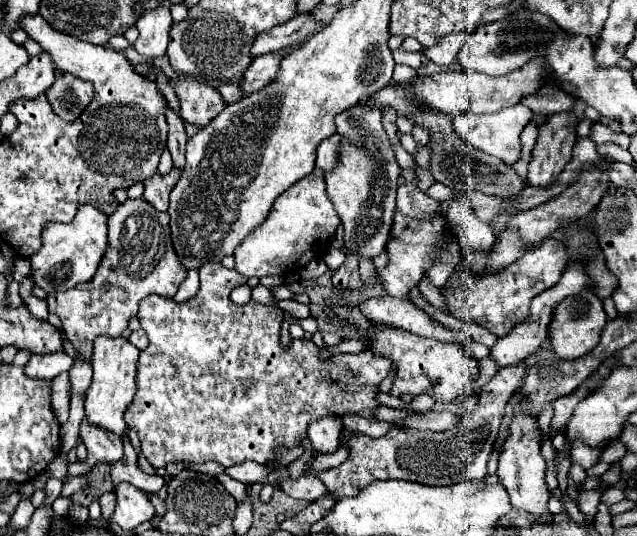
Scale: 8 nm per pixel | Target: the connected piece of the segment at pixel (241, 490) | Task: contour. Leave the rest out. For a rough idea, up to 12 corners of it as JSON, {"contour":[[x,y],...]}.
{"contour":[[222,473],[216,479],[234,499],[248,499],[246,485]]}

